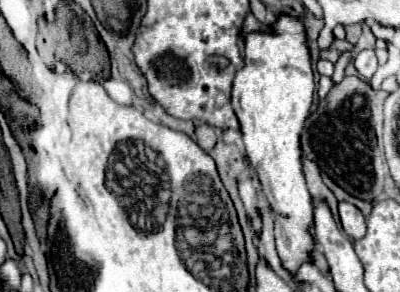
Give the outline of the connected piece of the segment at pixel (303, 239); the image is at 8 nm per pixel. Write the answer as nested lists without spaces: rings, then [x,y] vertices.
[[[279,16],[275,22],[275,34],[263,34],[263,32],[251,32],[245,36],[245,66],[237,72],[231,92],[231,104],[237,114],[241,136],[245,144],[245,156],[251,164],[265,200],[269,202],[271,212],[275,214],[275,244],[277,254],[281,258],[283,268],[295,276],[299,266],[305,262],[313,262],[311,252],[315,248],[315,240],[311,236],[313,226],[313,200],[307,190],[303,166],[301,166],[301,132],[303,124],[311,112],[313,104],[313,92],[315,92],[315,80],[313,80],[313,68],[311,68],[311,56],[307,48],[307,36],[303,24],[293,16]]]

